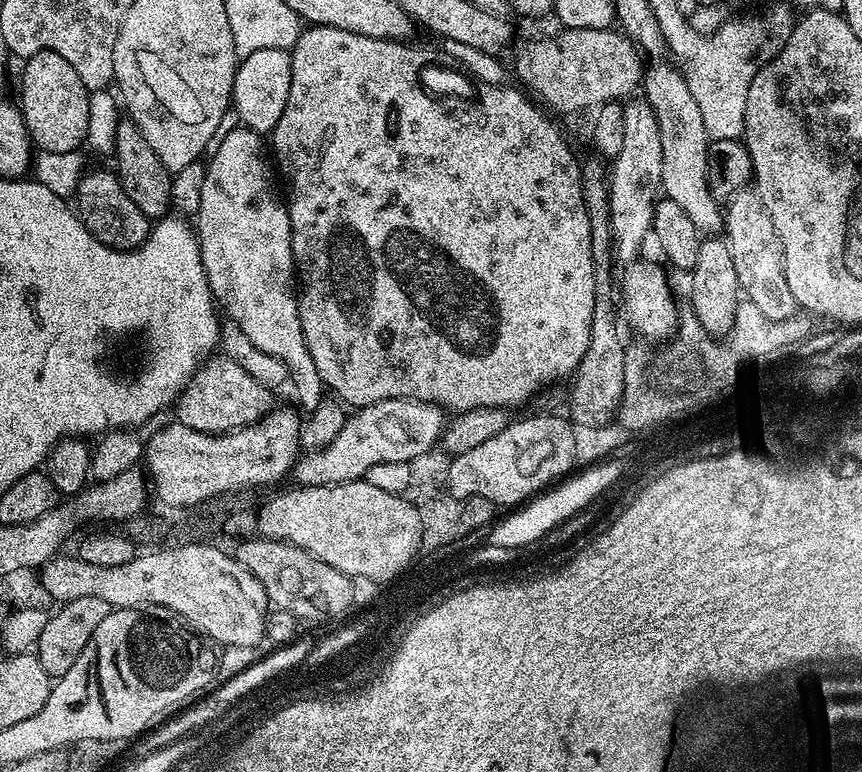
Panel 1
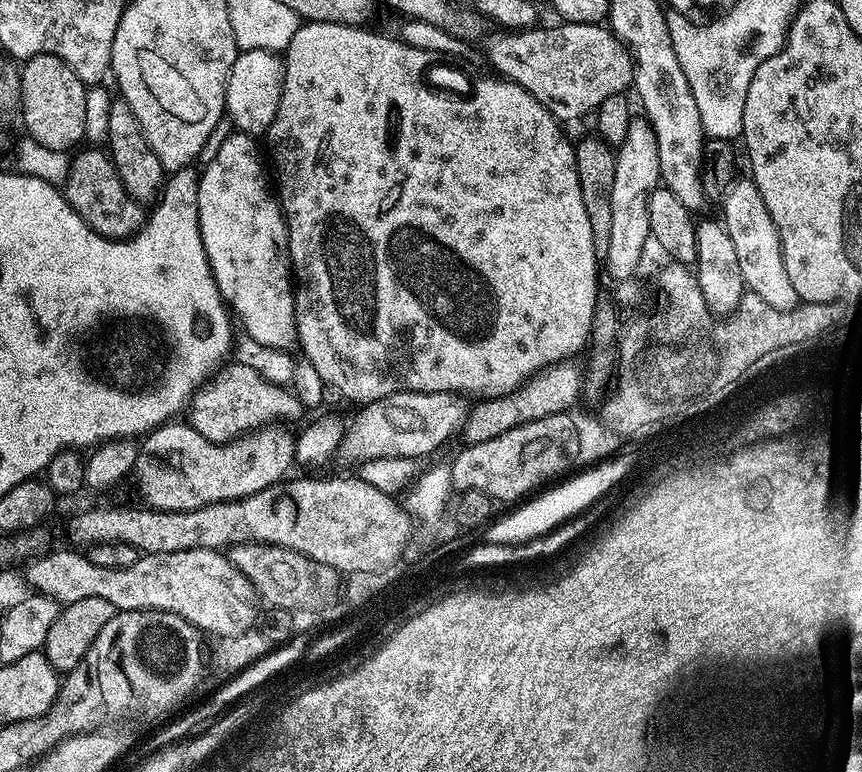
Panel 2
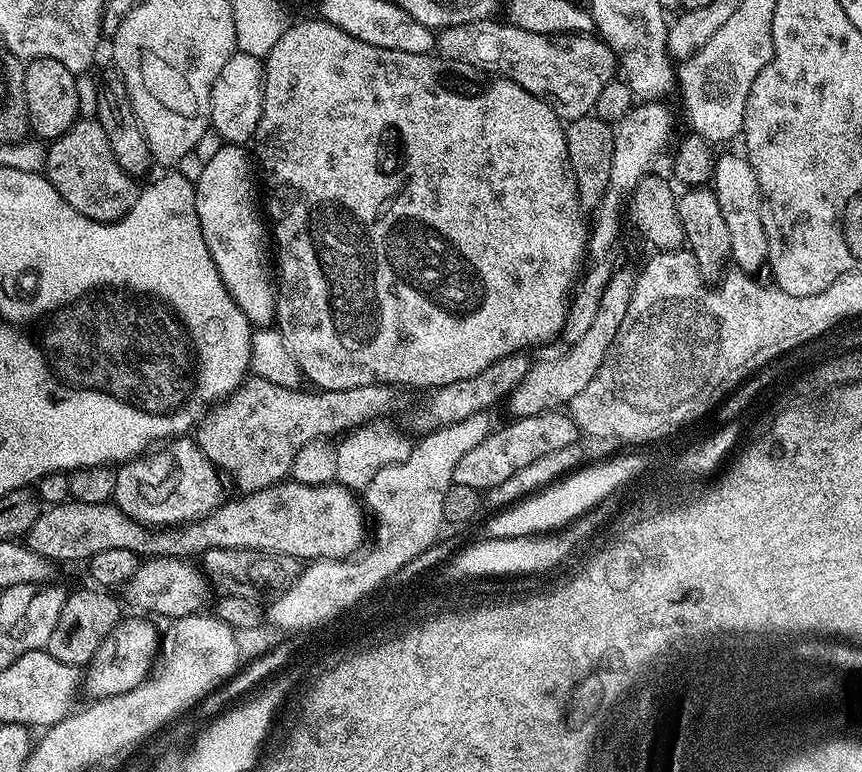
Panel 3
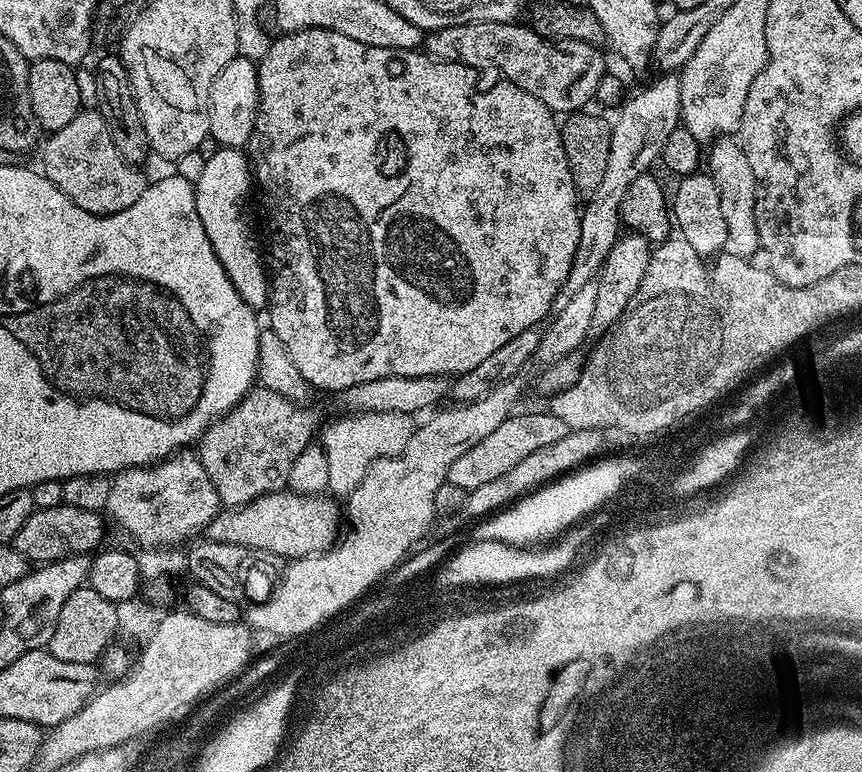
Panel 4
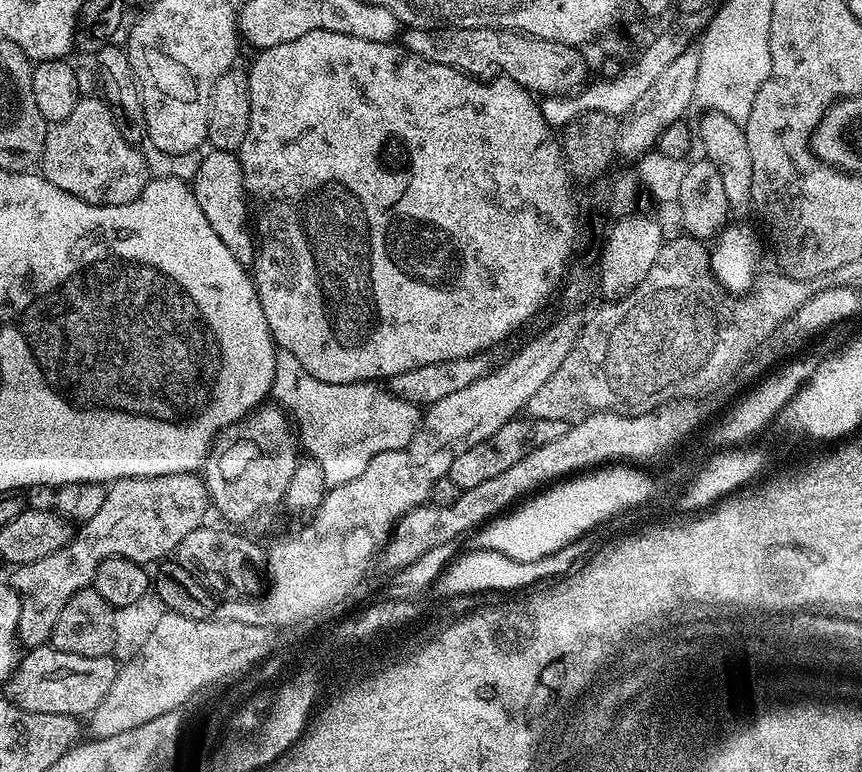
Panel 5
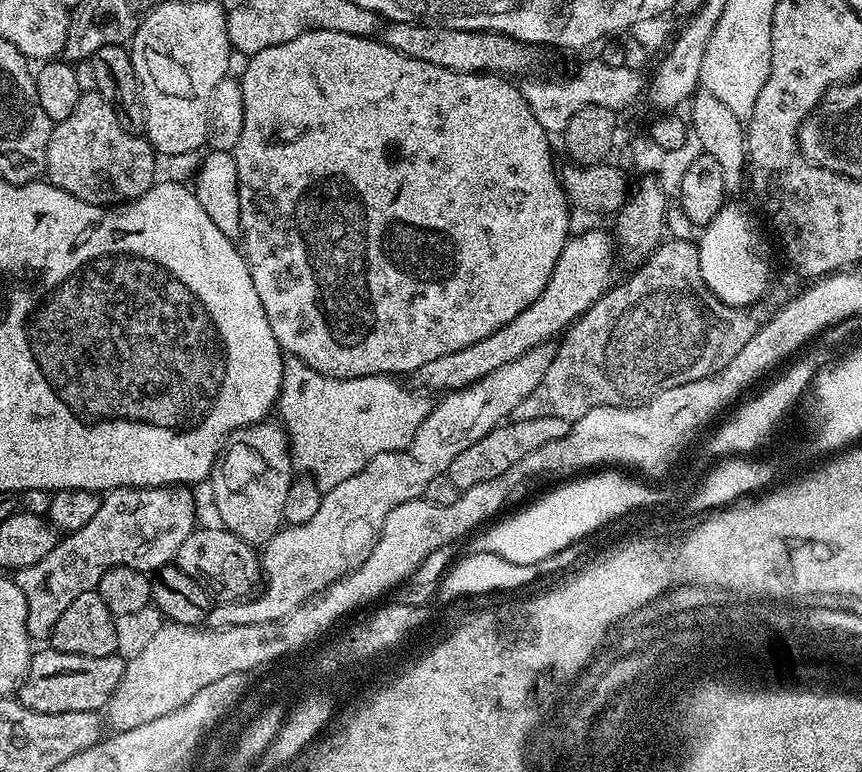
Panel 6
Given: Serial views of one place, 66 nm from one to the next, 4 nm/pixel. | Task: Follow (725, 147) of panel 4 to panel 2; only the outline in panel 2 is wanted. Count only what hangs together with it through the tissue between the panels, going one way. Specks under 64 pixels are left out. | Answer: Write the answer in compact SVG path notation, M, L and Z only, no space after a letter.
M751 178L740 179L733 179L724 192L722 223L730 234L730 242L734 242L734 251L738 253L738 270L744 279L744 287L747 291L758 294L758 298L762 298L762 302L770 306L795 308L798 297L794 288L790 286L790 278L786 278L780 239L766 210L766 202L762 202L762 194L758 194L758 186Z

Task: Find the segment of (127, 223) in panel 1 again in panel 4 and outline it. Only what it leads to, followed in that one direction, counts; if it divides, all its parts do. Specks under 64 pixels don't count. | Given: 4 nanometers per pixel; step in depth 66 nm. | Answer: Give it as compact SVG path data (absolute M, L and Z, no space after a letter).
M82 110L62 130L51 133L44 144L45 178L74 206L82 206L95 216L113 216L138 202L146 187L146 179L135 164L127 164L110 138L110 126L106 126L104 115L98 110Z

